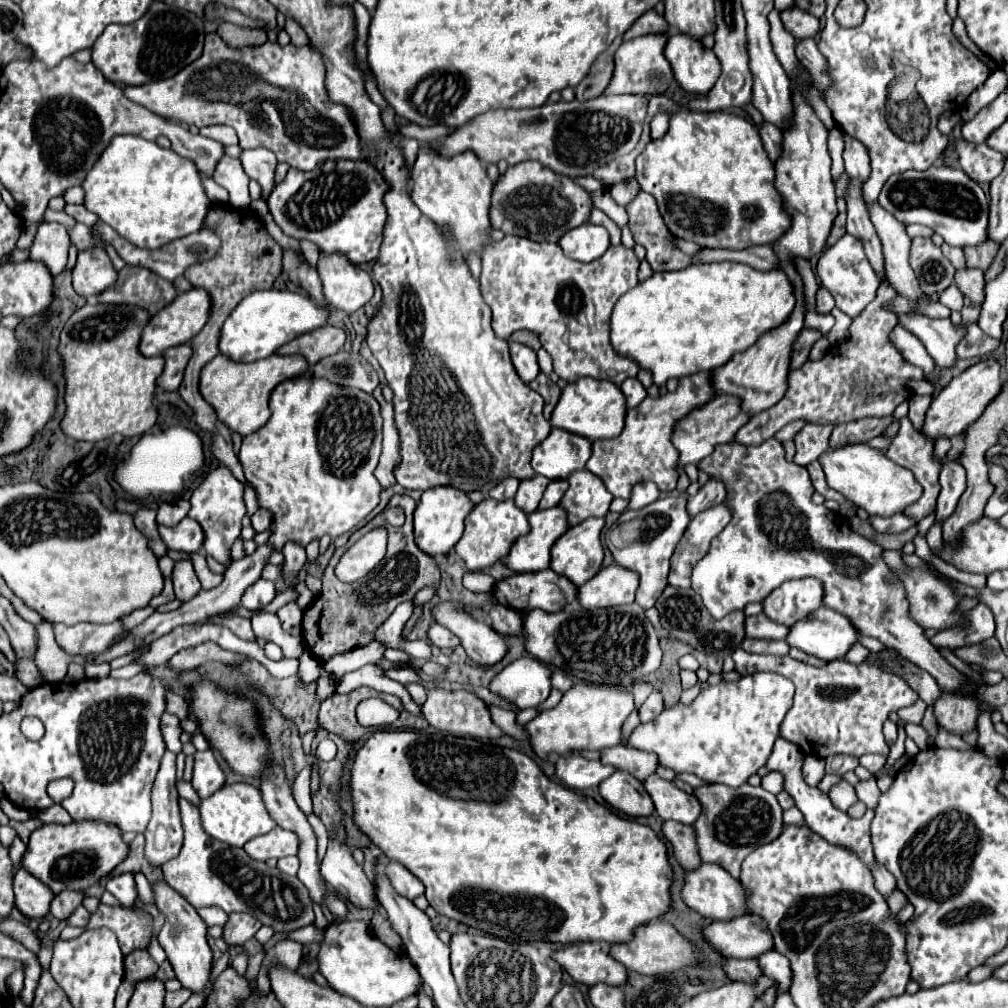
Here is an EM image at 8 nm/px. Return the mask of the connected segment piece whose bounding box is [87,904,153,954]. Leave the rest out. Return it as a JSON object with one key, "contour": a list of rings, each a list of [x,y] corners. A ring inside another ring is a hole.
{"contour":[[[99,904],[99,910],[91,914],[87,928],[113,930],[123,954],[129,954],[137,948],[147,948],[153,930],[153,918],[141,910]]]}

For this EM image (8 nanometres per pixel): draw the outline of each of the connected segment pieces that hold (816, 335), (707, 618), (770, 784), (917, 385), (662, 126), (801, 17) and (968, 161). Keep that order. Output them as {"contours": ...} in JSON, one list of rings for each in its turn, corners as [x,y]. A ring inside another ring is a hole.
{"contours":[[[[803,328],[795,346],[793,346],[793,356],[791,356],[791,368],[799,368],[807,362],[809,358],[809,352],[813,348],[813,344],[821,338],[823,334],[819,330],[813,330],[813,328]]],[[[667,586],[663,590],[663,594],[659,596],[655,608],[659,610],[661,626],[669,632],[671,638],[677,638],[683,644],[689,644],[691,648],[701,650],[709,656],[725,658],[735,648],[739,648],[741,642],[745,640],[745,614],[743,612],[733,612],[731,616],[725,616],[723,620],[713,620],[711,614],[707,612],[707,608],[703,608],[699,596],[691,588],[681,590],[681,588]]],[[[771,772],[763,778],[761,786],[771,794],[779,794],[783,790],[783,776],[779,776],[779,772]]],[[[909,380],[907,386],[913,394],[933,394],[933,386],[927,384],[925,380]]],[[[657,112],[651,120],[651,140],[657,140],[663,136],[663,132],[667,132],[669,126],[669,114],[667,112]]],[[[787,8],[781,12],[781,22],[787,32],[791,32],[797,40],[801,38],[813,38],[819,30],[819,18],[811,16],[809,12],[801,8]]],[[[959,121],[953,129],[955,138],[955,150],[959,152],[959,164],[961,170],[967,172],[975,182],[991,182],[1001,170],[1003,170],[1003,154],[991,150],[987,144],[973,146],[961,139],[962,121]]]]}

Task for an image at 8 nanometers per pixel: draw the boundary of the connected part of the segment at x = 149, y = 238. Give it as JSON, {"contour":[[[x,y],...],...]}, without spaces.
{"contour":[[[133,134],[113,136],[109,146],[103,150],[91,172],[87,172],[81,188],[85,190],[83,206],[97,214],[101,222],[109,224],[121,238],[139,246],[139,248],[161,248],[171,240],[183,238],[187,234],[199,232],[205,220],[205,214],[211,208],[211,200],[207,198],[199,172],[191,160],[183,160],[173,150],[159,148],[155,142],[143,140]]]}

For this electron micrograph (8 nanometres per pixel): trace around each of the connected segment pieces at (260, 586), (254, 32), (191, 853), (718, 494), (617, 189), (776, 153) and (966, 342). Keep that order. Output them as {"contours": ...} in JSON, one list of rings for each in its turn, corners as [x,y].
{"contours":[[[[259,578],[259,580],[257,580],[251,588],[247,588],[247,592],[243,594],[241,606],[247,608],[247,610],[251,610],[251,612],[257,612],[257,610],[263,610],[273,598],[275,598],[275,584]]],[[[229,22],[219,24],[217,32],[233,48],[260,46],[267,40],[267,34],[263,30],[235,26],[235,24],[229,24]]],[[[179,798],[179,810],[181,810],[181,820],[183,820],[183,830],[185,830],[185,842],[183,842],[181,854],[163,866],[163,874],[165,874],[167,884],[173,890],[177,890],[189,904],[193,904],[195,908],[217,906],[225,910],[227,914],[245,912],[261,920],[265,926],[271,926],[275,932],[291,932],[291,930],[311,926],[315,922],[313,900],[309,896],[307,886],[297,876],[279,872],[279,868],[269,868],[265,862],[251,860],[247,852],[243,852],[243,848],[231,848],[229,844],[219,844],[217,840],[211,840],[203,832],[203,828],[199,828],[199,808],[193,806],[189,800]]],[[[711,478],[711,480],[699,490],[697,496],[689,498],[687,510],[689,510],[691,516],[697,516],[699,512],[703,512],[703,510],[707,510],[707,508],[711,508],[711,506],[723,502],[725,496],[727,496],[727,492],[725,492],[725,484],[723,484],[721,480]]],[[[635,176],[631,178],[631,180],[627,180],[627,182],[621,182],[621,184],[615,184],[613,188],[611,188],[611,196],[613,196],[613,200],[617,202],[617,204],[627,204],[627,202],[631,202],[631,198],[635,198],[637,194],[639,194],[639,182],[635,180]]],[[[763,124],[759,128],[761,132],[761,138],[763,138],[763,144],[765,144],[765,150],[769,154],[769,158],[773,162],[777,162],[777,158],[781,156],[781,146],[783,146],[783,132],[779,132],[779,128],[773,128],[773,124]]],[[[969,324],[967,330],[965,330],[967,336],[963,336],[957,344],[957,356],[959,358],[973,358],[973,356],[987,356],[991,354],[999,342],[997,340],[991,340],[989,336],[985,336],[983,332],[979,332],[979,326],[977,324]]]]}

